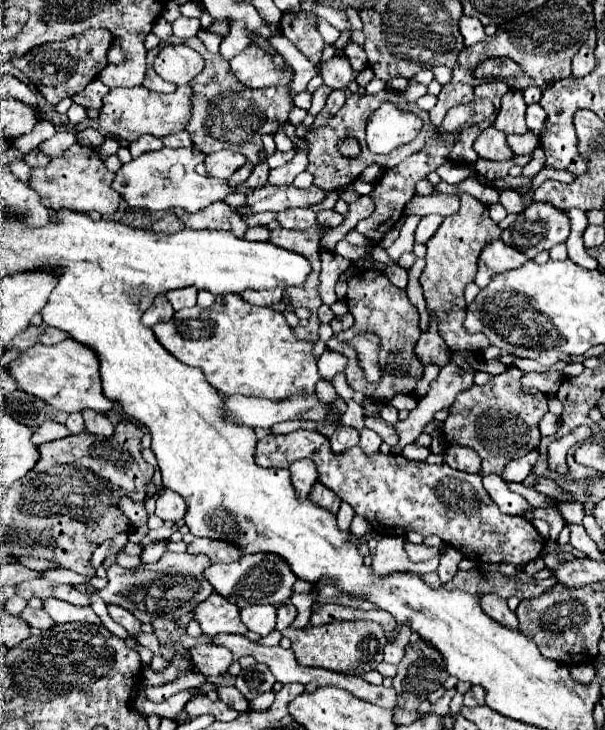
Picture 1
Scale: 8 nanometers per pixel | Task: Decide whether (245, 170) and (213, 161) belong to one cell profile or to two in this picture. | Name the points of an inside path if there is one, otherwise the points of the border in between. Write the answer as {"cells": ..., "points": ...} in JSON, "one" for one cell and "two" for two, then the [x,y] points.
{"cells":"two","points":[[227,180],[238,169],[240,169],[243,165],[245,165],[248,162]]}

